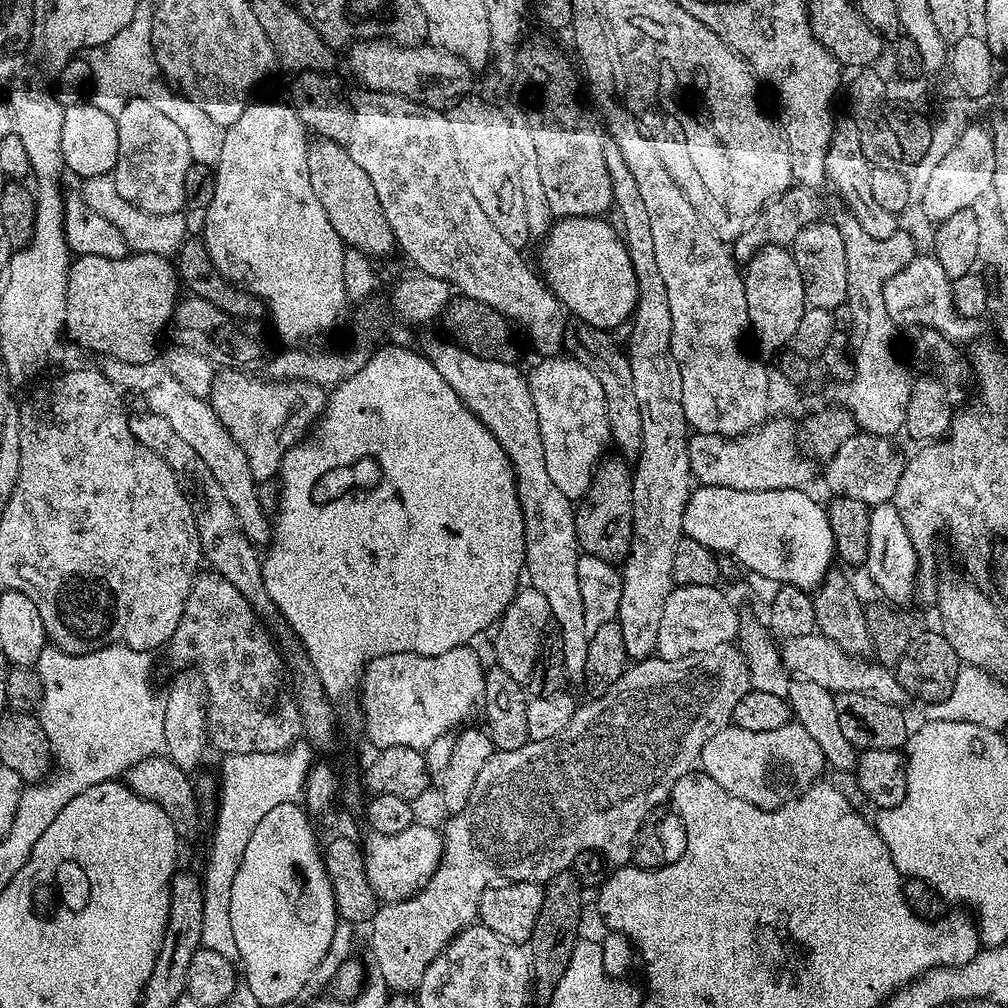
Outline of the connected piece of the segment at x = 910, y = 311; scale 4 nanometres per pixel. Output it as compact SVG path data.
M916 255L906 267L898 270L885 284L884 301L893 324L934 328L946 334L946 338L957 342L975 341L981 335L979 322L972 320L976 318L969 318L956 311L952 297L952 280L946 274L946 270L942 270L935 255L927 255Z

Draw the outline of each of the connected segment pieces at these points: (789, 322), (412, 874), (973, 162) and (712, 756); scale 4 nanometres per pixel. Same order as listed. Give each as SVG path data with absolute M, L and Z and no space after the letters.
M767 244L746 261L742 275L751 335L756 335L764 352L779 353L787 349L794 338L794 330L798 330L798 321L802 319L806 307L798 262L794 262L791 251L785 245Z
M413 822L409 828L406 830L401 830L398 834L368 834L368 837L363 837L362 840L362 851L364 853L364 880L366 883L372 887L373 894L379 898L383 903L393 904L394 902L398 902L399 900L405 900L406 898L410 898L416 892L420 891L420 889L426 886L426 882L430 882L430 878L434 874L434 870L440 865L440 856L444 852L444 837L441 835L439 831L436 832L431 828L428 824L420 824L420 822Z
M973 122L954 142L954 150L946 154L938 162L934 174L930 174L930 182L926 182L922 207L932 222L950 218L950 214L958 214L958 210L970 208L976 197L989 189L994 182L994 142L992 133L980 122Z
M795 722L778 726L776 730L751 731L735 726L718 730L702 746L698 764L722 790L759 808L781 808L789 804L817 783L821 779L820 771L826 768L818 742Z

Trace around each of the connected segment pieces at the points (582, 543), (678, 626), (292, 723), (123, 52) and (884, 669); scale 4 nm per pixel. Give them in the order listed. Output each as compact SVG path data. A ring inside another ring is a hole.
M613 455L601 459L597 464L586 494L575 505L576 543L581 553L620 562L627 556L632 541L633 469L627 459Z
M681 584L673 587L670 598L666 598L666 610L662 610L662 623L658 625L658 642L655 655L664 660L687 660L688 657L704 652L719 644L731 644L737 639L740 631L741 617L736 617L736 608L719 592L716 586L686 586Z
M204 570L192 584L178 630L166 645L174 663L191 666L203 681L208 743L223 754L285 752L304 736L300 708L286 683L285 657L273 633L263 627L250 602L226 577Z
M140 3L130 22L126 22L126 26L122 26L122 30L118 30L110 42L87 49L86 59L92 71L90 100L98 106L98 110L115 114L122 110L130 98L146 98L154 102L154 106L158 106L166 118L172 119L182 129L182 134L186 134L186 142L190 142L190 154L195 163L215 166L222 142L226 142L225 129L218 126L214 118L206 118L206 114L202 114L194 102L173 91L161 76L152 49L152 9L147 3Z
M819 631L811 632L805 636L789 636L783 641L779 651L785 669L789 673L792 671L792 674L797 674L803 679L818 682L818 686L826 686L826 690L830 690L834 694L861 692L870 694L874 698L882 698L882 702L898 705L905 703L906 691L891 667L873 662L863 655L842 650L830 638L821 636Z

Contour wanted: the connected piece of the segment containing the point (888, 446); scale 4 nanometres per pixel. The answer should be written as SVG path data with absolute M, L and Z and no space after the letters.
M857 431L835 451L824 468L824 478L833 495L855 498L869 507L887 504L897 489L904 469L905 455L892 444L889 437L871 436L869 432Z

